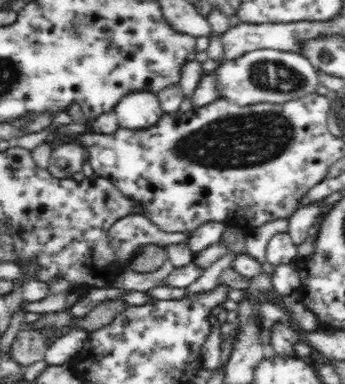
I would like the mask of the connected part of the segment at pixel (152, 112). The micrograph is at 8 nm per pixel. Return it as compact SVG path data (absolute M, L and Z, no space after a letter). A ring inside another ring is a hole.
M151 90L127 92L113 110L121 128L141 130L149 128L161 118L161 108L157 93Z

